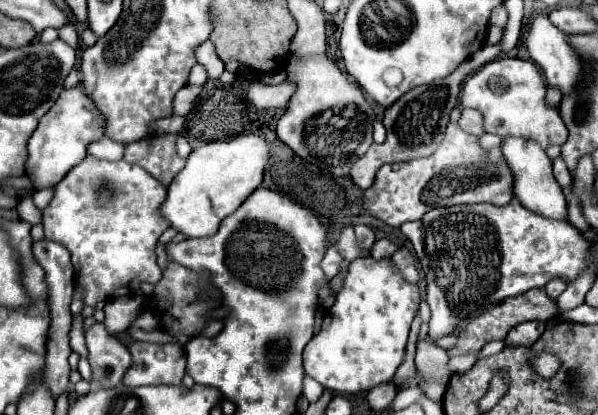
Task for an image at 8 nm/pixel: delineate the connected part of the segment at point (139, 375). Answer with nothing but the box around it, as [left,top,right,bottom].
[125,342,185,386]

